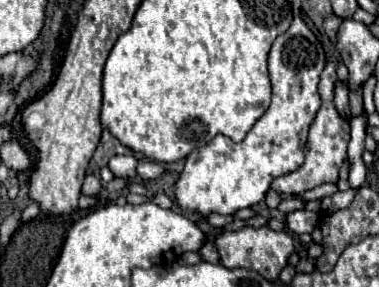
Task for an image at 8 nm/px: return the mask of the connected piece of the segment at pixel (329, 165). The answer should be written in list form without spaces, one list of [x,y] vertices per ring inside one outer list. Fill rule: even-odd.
[[[326,63],[322,75],[320,75],[320,97],[322,97],[322,107],[316,113],[312,125],[310,125],[310,133],[308,133],[308,141],[304,147],[306,159],[304,165],[288,175],[276,177],[270,185],[270,189],[274,189],[278,195],[296,195],[296,193],[304,193],[308,189],[314,189],[322,183],[336,183],[338,181],[338,171],[342,167],[342,163],[346,161],[346,147],[350,141],[350,127],[348,123],[338,115],[334,103],[332,103],[332,95],[334,95],[334,83],[338,81],[336,77],[336,63]]]

